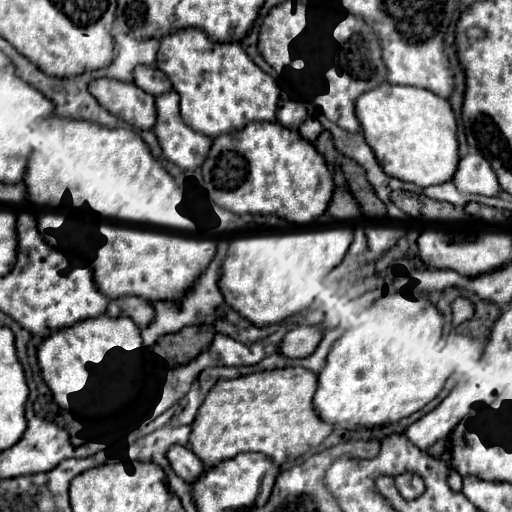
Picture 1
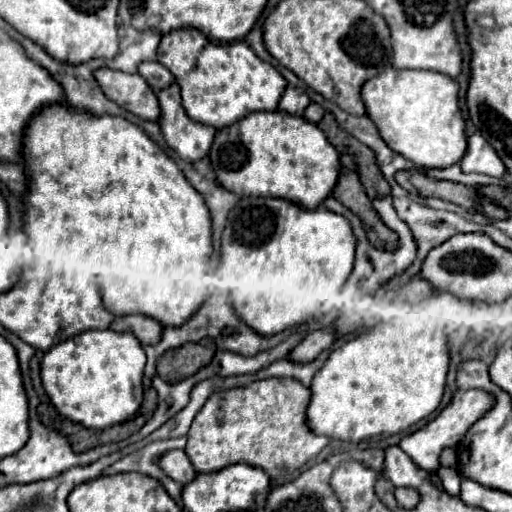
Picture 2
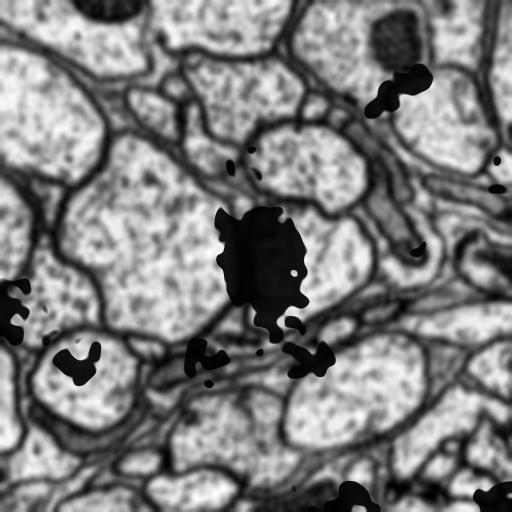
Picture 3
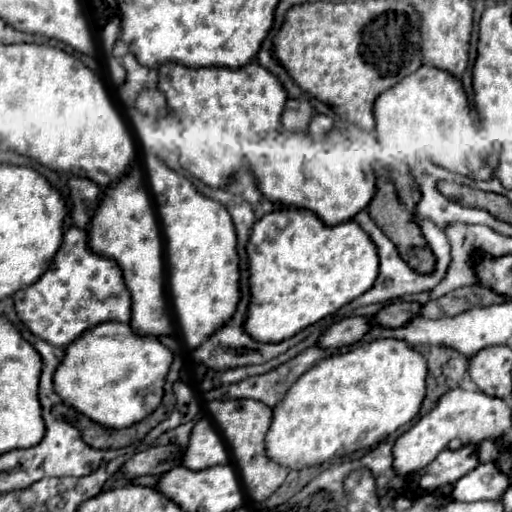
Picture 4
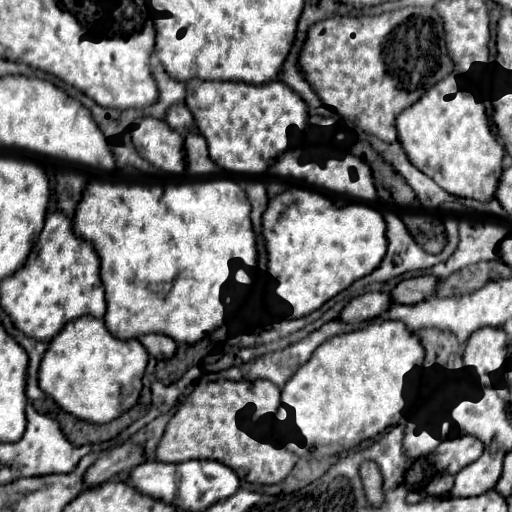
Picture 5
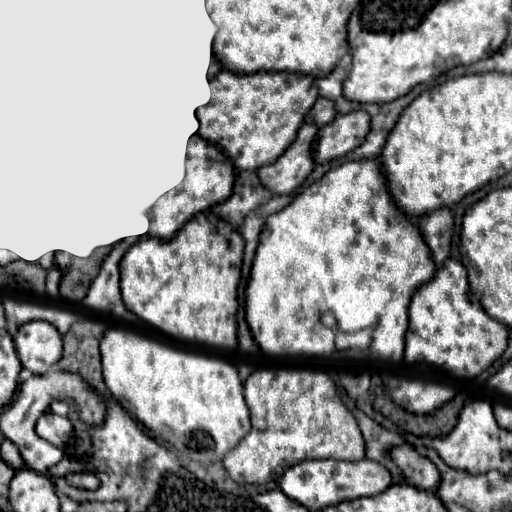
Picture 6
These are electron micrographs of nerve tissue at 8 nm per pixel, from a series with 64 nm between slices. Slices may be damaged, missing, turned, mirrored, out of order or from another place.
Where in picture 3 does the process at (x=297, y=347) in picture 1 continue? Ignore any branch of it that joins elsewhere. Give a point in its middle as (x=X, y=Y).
(x=343, y=329)

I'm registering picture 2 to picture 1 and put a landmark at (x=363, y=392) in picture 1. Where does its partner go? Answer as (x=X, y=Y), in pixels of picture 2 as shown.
(x=363, y=403)

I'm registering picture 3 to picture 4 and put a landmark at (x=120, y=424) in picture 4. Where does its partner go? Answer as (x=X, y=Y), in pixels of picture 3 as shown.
(x=97, y=429)

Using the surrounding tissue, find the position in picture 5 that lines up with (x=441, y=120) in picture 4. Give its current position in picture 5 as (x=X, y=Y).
(x=455, y=131)

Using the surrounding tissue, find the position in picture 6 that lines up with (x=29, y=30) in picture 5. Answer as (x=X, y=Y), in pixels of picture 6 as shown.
(x=477, y=23)

